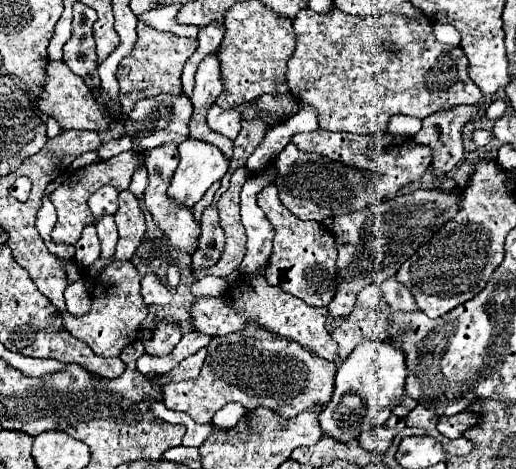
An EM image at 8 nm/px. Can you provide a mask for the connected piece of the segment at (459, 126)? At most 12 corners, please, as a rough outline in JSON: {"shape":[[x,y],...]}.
{"shape":[[475,106],[433,114],[413,136],[431,148],[433,186],[441,192],[459,184],[447,174],[463,158],[463,126]]}

